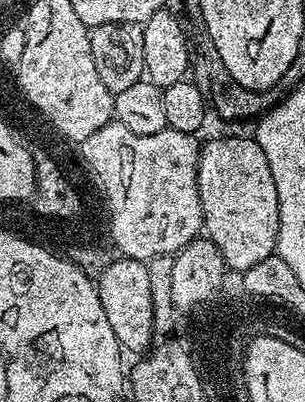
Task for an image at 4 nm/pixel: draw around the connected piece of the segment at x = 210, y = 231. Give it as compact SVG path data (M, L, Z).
M224 136L205 143L198 162L198 194L204 215L203 231L221 252L225 265L242 274L276 252L280 229L278 186L270 174L270 162L255 139Z

